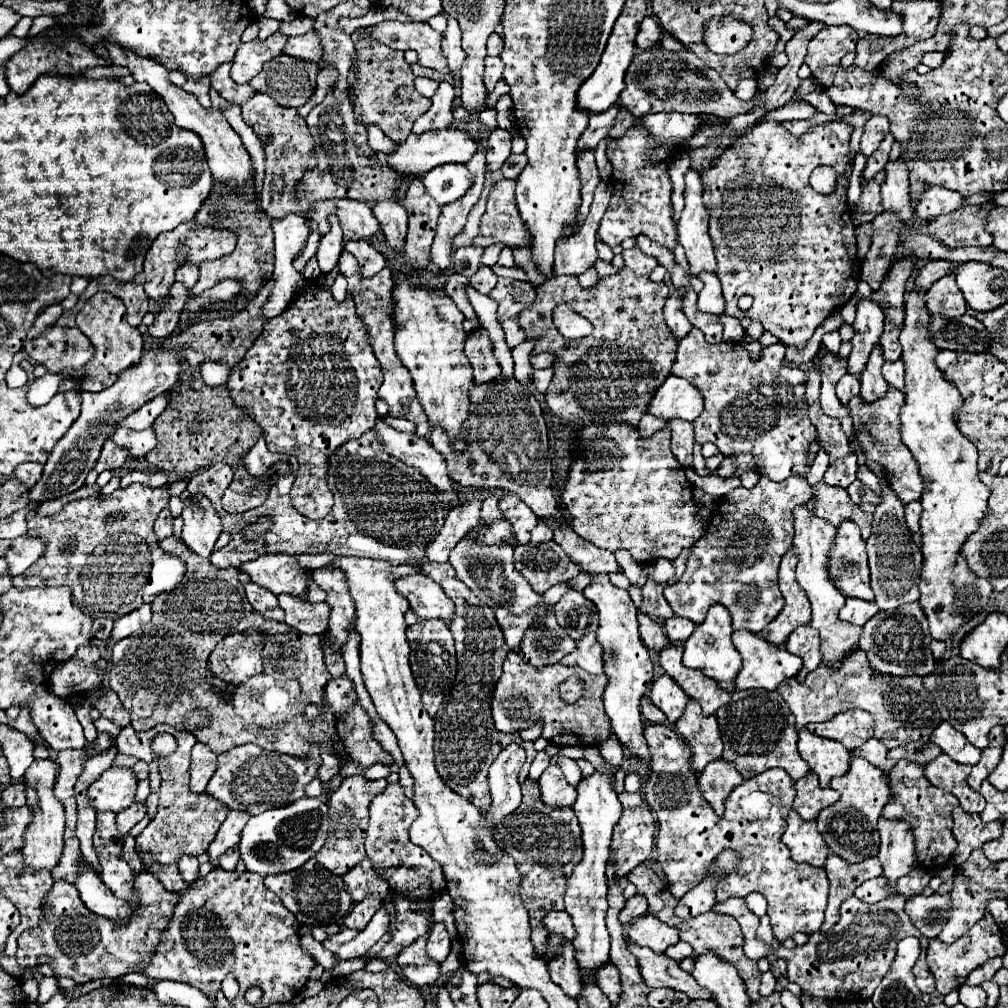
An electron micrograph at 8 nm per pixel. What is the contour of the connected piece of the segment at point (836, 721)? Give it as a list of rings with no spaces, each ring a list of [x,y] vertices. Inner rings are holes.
[[[849,709],[845,713],[837,713],[829,721],[807,725],[807,729],[817,737],[839,741],[853,751],[873,737],[873,719],[861,709]]]

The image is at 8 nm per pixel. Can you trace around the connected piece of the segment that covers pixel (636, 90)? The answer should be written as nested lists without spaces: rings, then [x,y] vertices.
[[[653,47],[647,51],[639,51],[625,75],[625,91],[621,91],[621,105],[629,109],[633,115],[643,117],[647,113],[657,111],[679,111],[679,113],[711,113],[723,119],[731,119],[743,113],[751,113],[757,105],[761,105],[761,97],[765,91],[757,91],[751,101],[741,101],[737,95],[725,85],[725,81],[703,61],[695,57],[695,53],[671,53],[663,47]]]

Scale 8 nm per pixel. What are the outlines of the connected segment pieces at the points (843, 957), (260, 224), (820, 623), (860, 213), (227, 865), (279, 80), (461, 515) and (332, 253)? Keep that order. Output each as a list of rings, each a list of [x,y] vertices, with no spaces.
[[[891,895],[879,903],[861,903],[857,897],[849,897],[841,905],[841,919],[829,933],[813,933],[809,935],[809,941],[803,945],[805,953],[817,951],[819,957],[819,973],[815,977],[809,977],[809,961],[787,961],[787,977],[789,981],[797,983],[805,993],[813,997],[823,999],[837,999],[837,1001],[865,1001],[873,995],[875,987],[881,983],[881,979],[887,975],[891,963],[895,961],[895,947],[897,943],[907,937],[915,935],[921,939],[921,955],[915,963],[915,981],[921,993],[933,993],[935,981],[925,961],[927,951],[927,937],[915,929],[907,913],[903,911],[903,897]]]
[[[253,179],[247,181],[247,195],[237,197],[233,191],[233,185],[229,183],[213,183],[213,191],[207,197],[207,201],[201,205],[199,213],[195,215],[195,221],[201,225],[211,225],[211,227],[227,227],[237,231],[237,247],[231,255],[225,255],[217,261],[203,261],[199,265],[201,275],[197,285],[191,289],[191,299],[201,295],[205,289],[211,289],[213,285],[225,281],[225,279],[237,279],[245,283],[245,291],[239,293],[239,297],[247,297],[261,289],[267,279],[273,275],[273,231],[271,231],[272,217],[257,209],[255,197],[253,197]]]
[[[797,505],[797,509],[793,509],[793,527],[795,527],[795,535],[793,535],[793,551],[799,557],[797,563],[797,583],[803,587],[803,591],[807,593],[811,607],[813,607],[813,619],[811,619],[811,627],[815,627],[821,635],[821,653],[823,653],[823,663],[829,667],[837,667],[839,659],[849,653],[851,649],[857,647],[859,635],[861,635],[861,627],[857,625],[849,625],[843,623],[837,613],[839,609],[845,605],[845,597],[833,587],[829,573],[827,573],[827,561],[829,561],[829,549],[833,545],[833,537],[835,531],[833,525],[829,525],[827,521],[821,521],[821,517],[813,515],[813,511],[805,505]]]
[[[879,171],[873,179],[869,179],[863,185],[863,193],[859,197],[859,203],[855,205],[855,211],[851,213],[853,223],[861,225],[861,223],[869,223],[873,221],[875,215],[879,215],[881,209],[881,183],[885,181],[885,171]]]
[[[231,847],[227,853],[223,853],[219,857],[219,867],[225,869],[225,871],[233,871],[235,865],[237,865],[237,861],[239,861],[239,849]]]
[[[279,55],[265,63],[261,73],[257,73],[249,85],[273,97],[283,107],[301,107],[315,91],[317,63],[301,61],[297,57]]]
[[[481,489],[481,493],[467,491],[465,499],[457,507],[451,507],[447,511],[441,533],[435,537],[435,541],[431,545],[427,545],[429,561],[443,563],[449,559],[451,549],[465,537],[465,533],[469,533],[481,521],[481,517],[479,517],[481,503],[483,503],[483,489]]]
[[[331,214],[328,220],[331,224],[331,231],[321,237],[321,243],[319,243],[319,249],[317,249],[317,255],[315,255],[323,273],[333,271],[333,267],[335,267],[335,263],[337,263],[341,251],[343,251],[343,233],[341,233],[338,218]]]

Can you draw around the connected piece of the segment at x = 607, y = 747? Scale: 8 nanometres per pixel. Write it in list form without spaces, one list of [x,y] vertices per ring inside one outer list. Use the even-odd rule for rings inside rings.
[[[611,737],[609,741],[601,743],[601,755],[607,759],[607,763],[615,769],[621,767],[621,761],[623,761],[623,747],[621,743],[617,741],[617,737]]]

